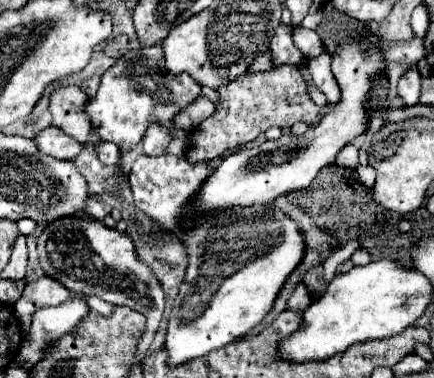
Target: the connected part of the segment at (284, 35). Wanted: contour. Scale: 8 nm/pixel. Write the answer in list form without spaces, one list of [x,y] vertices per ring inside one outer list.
[[[279,25],[275,29],[275,35],[271,39],[271,51],[273,51],[273,63],[275,65],[281,65],[281,63],[305,63],[301,51],[293,45],[291,27],[287,27],[287,25]]]

